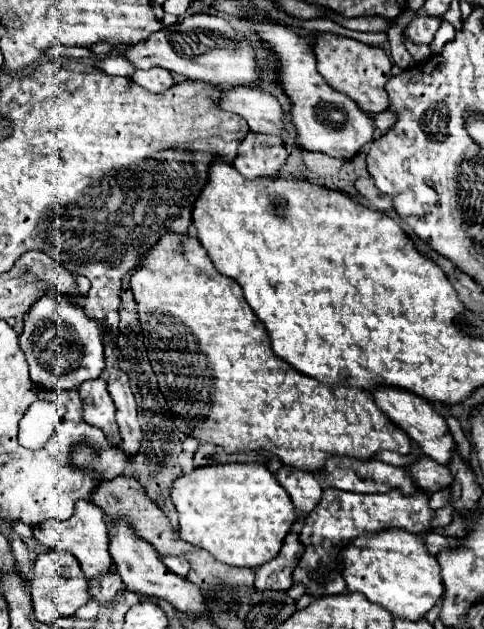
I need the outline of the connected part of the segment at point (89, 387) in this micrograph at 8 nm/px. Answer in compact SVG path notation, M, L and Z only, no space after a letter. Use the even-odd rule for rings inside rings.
M101 378L87 380L79 386L79 396L83 402L83 420L105 432L111 446L121 444L121 434L115 422L115 404L107 392L107 382Z

